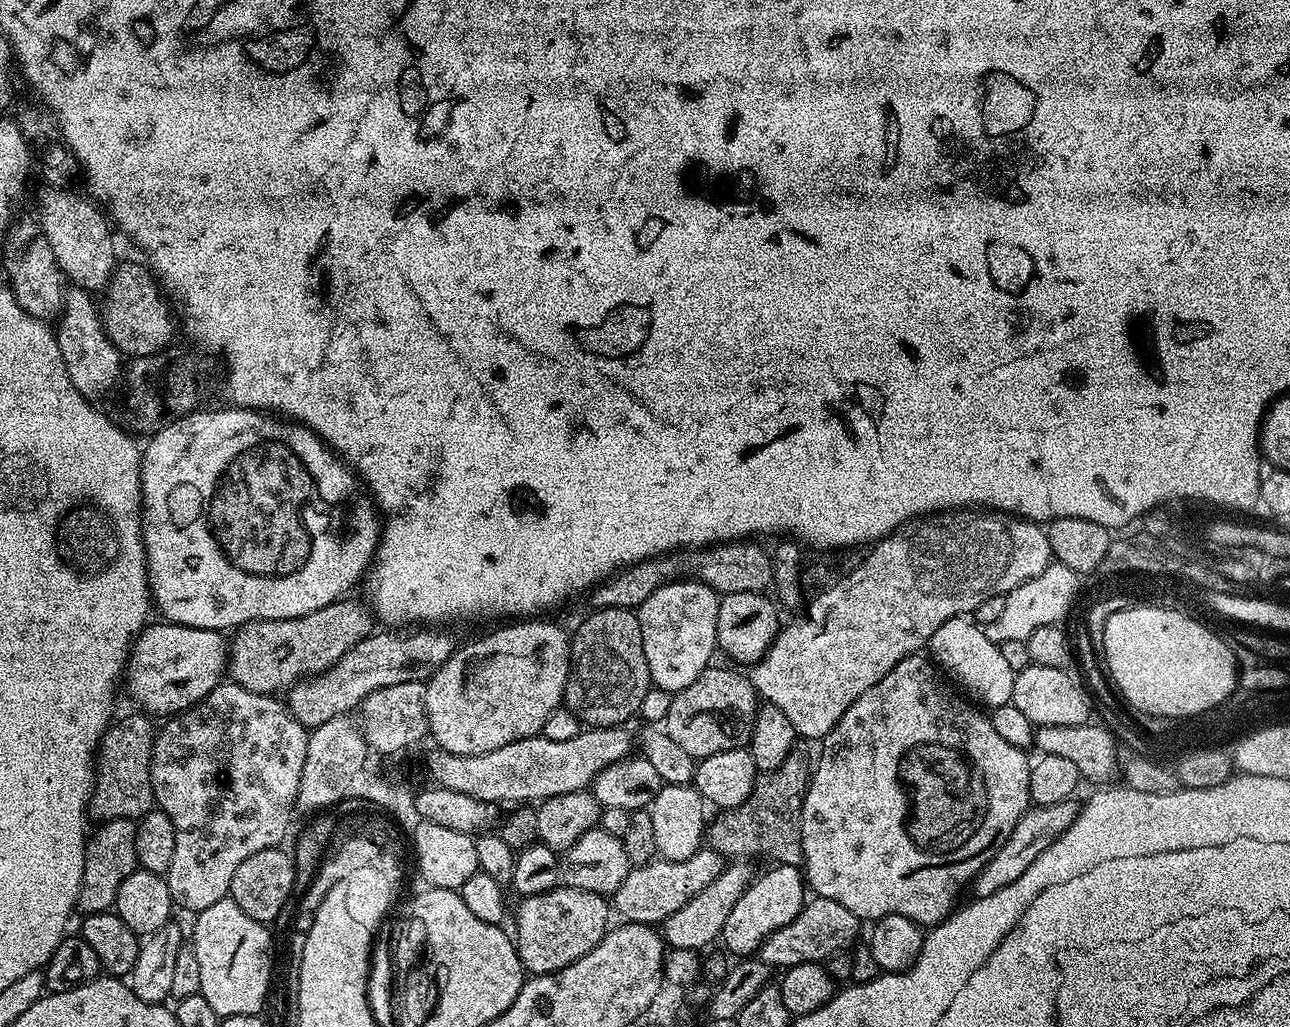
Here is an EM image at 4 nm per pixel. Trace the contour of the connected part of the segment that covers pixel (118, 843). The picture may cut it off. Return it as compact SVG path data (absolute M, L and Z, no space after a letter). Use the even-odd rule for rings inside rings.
M105 820L100 828L87 837L84 845L84 873L82 886L76 899L76 908L81 913L106 912L116 903L118 886L131 874L137 871L136 851L134 850L135 820Z

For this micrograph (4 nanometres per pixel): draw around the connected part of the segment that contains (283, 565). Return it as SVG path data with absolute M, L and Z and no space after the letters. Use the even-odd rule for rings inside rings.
M223 406L213 412L197 410L189 416L181 416L164 425L163 428L153 431L152 441L142 448L140 460L140 499L142 501L142 527L144 530L144 552L148 555L148 587L154 601L155 611L161 612L163 619L169 624L181 624L191 628L205 628L206 630L235 630L241 624L249 624L251 620L285 620L286 618L298 618L310 614L314 610L322 610L322 606L330 606L334 601L347 597L348 592L356 583L365 579L366 573L371 569L372 561L376 555L376 548L380 545L380 533L382 520L378 515L378 509L369 493L366 491L361 479L312 431L303 424L297 424L287 418L281 418L276 414L269 414L263 410L254 408L237 408L235 406Z

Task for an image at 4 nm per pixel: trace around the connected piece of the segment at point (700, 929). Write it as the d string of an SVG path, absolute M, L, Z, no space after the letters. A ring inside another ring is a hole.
M748 862L729 863L718 874L718 878L714 878L714 882L710 882L710 886L706 886L706 890L702 890L702 894L696 894L694 898L690 898L690 902L686 902L686 906L682 906L682 910L674 910L674 914L670 914L662 925L665 945L669 949L707 949L709 947L707 944L715 936L717 939L721 935L722 925L726 922L726 918L730 918L730 910L734 910L734 902L738 902L738 898L742 898L742 894L752 883L754 879L752 867L753 865Z

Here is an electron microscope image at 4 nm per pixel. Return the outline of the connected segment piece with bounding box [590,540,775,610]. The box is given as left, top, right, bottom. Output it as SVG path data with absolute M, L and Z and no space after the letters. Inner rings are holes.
M752 540L727 541L715 545L710 551L700 550L693 554L691 551L682 550L677 554L665 555L663 558L631 564L629 568L621 568L591 589L591 607L635 610L642 606L642 602L646 602L646 598L650 598L650 594L654 594L654 590L658 590L664 584L679 579L694 580L696 577L704 583L701 585L719 595L764 592L766 586L773 583L775 567L771 555L769 553L767 555L765 550L756 544L759 543Z

